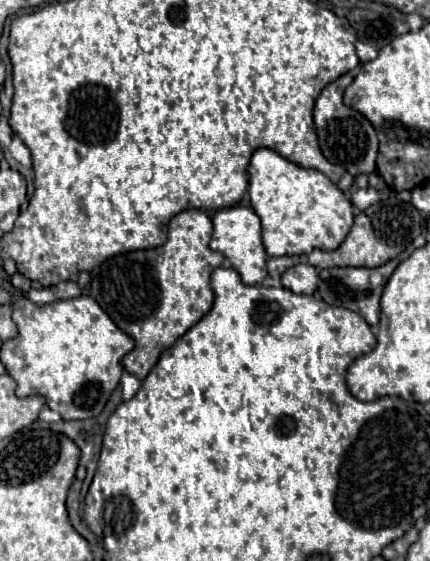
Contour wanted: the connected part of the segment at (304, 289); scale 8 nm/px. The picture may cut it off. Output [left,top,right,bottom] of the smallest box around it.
[280,263,318,295]

